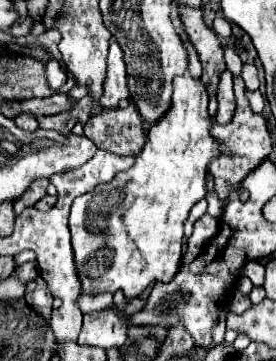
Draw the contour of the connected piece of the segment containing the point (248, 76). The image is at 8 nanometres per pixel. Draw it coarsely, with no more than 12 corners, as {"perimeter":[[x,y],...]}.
{"perimeter":[[245,63],[241,77],[249,91],[259,87],[255,65]]}

